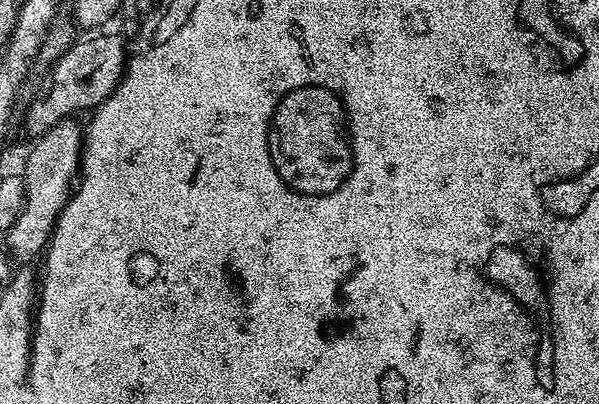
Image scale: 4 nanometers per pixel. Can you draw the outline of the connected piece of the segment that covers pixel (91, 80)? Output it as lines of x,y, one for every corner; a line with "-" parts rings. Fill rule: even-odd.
101,32
98,34
101,34
97,36
98,34
93,34
90,36
87,36
87,39
79,41
74,41
72,43
72,46
70,46
65,53
62,54
61,57
57,58
55,62
52,63
52,66
50,67
51,70
51,78
49,80
49,88
47,90
47,94
44,96
43,99
39,98
37,99
27,110
25,114
25,128
28,132
29,137
31,138
38,138
41,135
44,135
45,132
49,130
49,128
53,128
57,125
59,122
63,122
65,118
72,117
73,115
77,114
77,111
79,110
87,110
90,111
91,109
94,109
96,106
99,106
100,103
105,101
109,95
111,95
115,90
117,84
120,82
120,80
123,78
123,73
126,70
126,61
129,57
129,46
127,43
127,46
125,44
124,38
119,34
103,34
107,32

